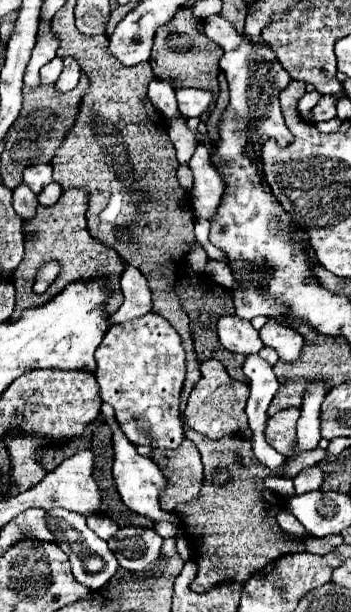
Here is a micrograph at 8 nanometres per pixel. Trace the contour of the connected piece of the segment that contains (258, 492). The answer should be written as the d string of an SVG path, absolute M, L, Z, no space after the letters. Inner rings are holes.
M186 428L186 438L196 444L204 464L204 482L198 500L180 504L174 510L198 564L198 576L190 584L194 592L206 592L216 584L222 584L222 580L244 582L280 556L304 552L302 544L284 540L282 536L276 514L284 510L286 504L284 498L264 486L264 478L274 476L274 472L256 460L252 454L252 442L238 436L210 440L198 432L192 432L190 428ZM218 468L228 468L232 472L232 480L224 486L212 484L212 472Z

